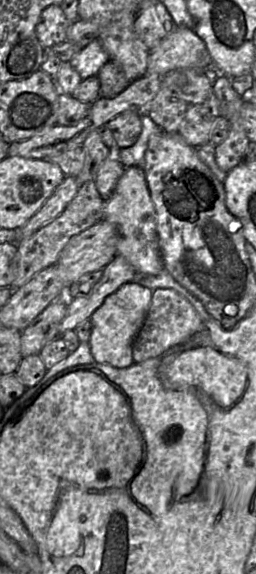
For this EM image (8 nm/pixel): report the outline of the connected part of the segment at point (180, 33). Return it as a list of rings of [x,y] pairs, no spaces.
[[[176,27],[157,46],[149,49],[145,74],[165,75],[175,69],[208,68],[214,68],[219,73],[204,41],[194,29]]]

